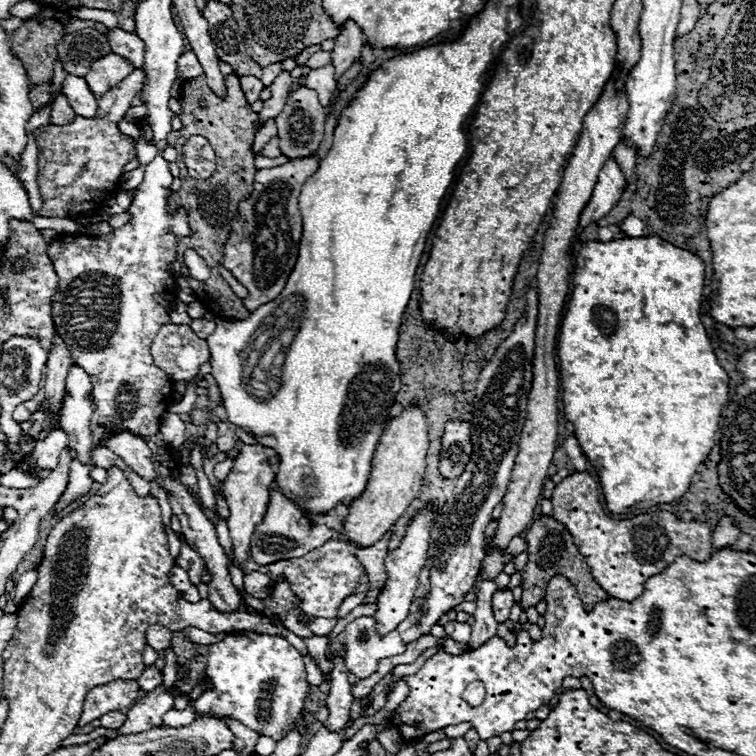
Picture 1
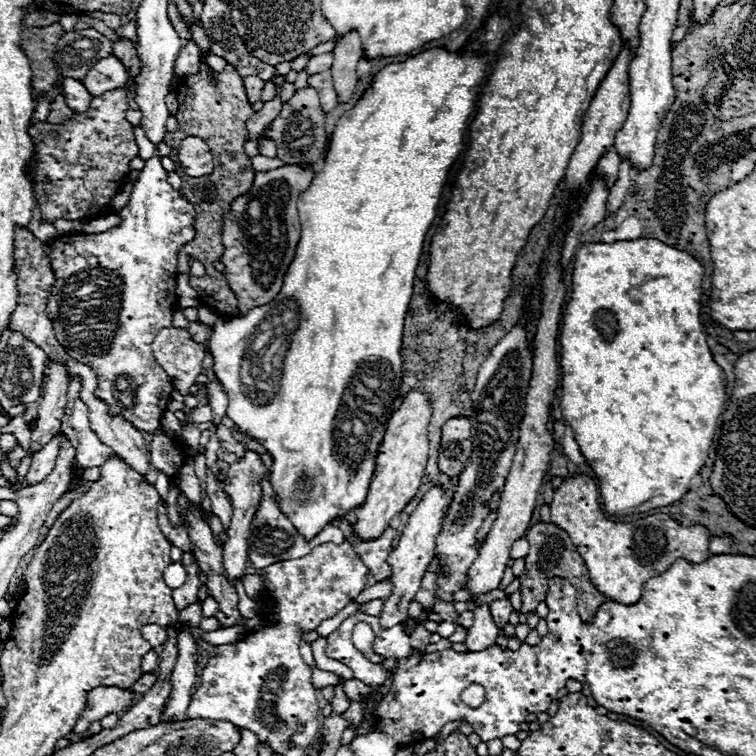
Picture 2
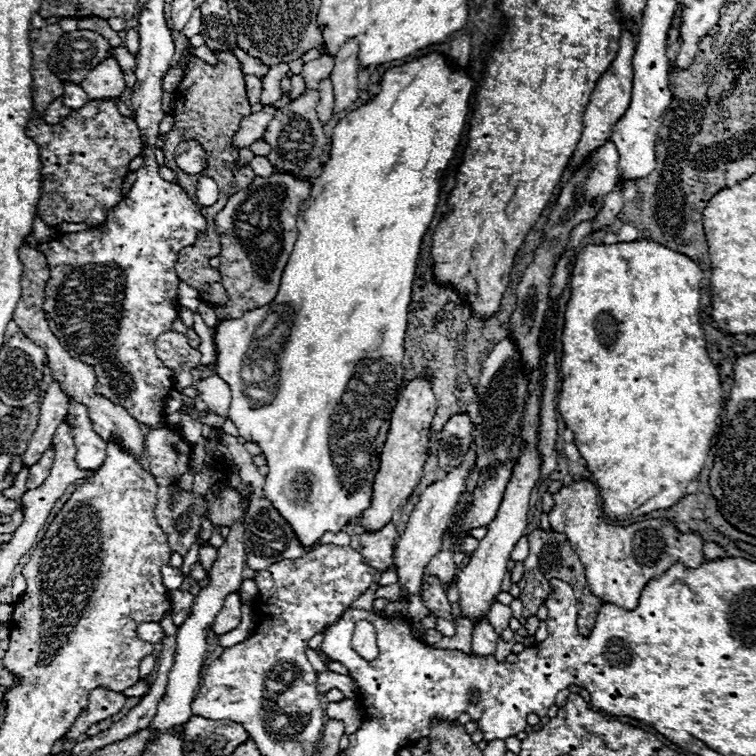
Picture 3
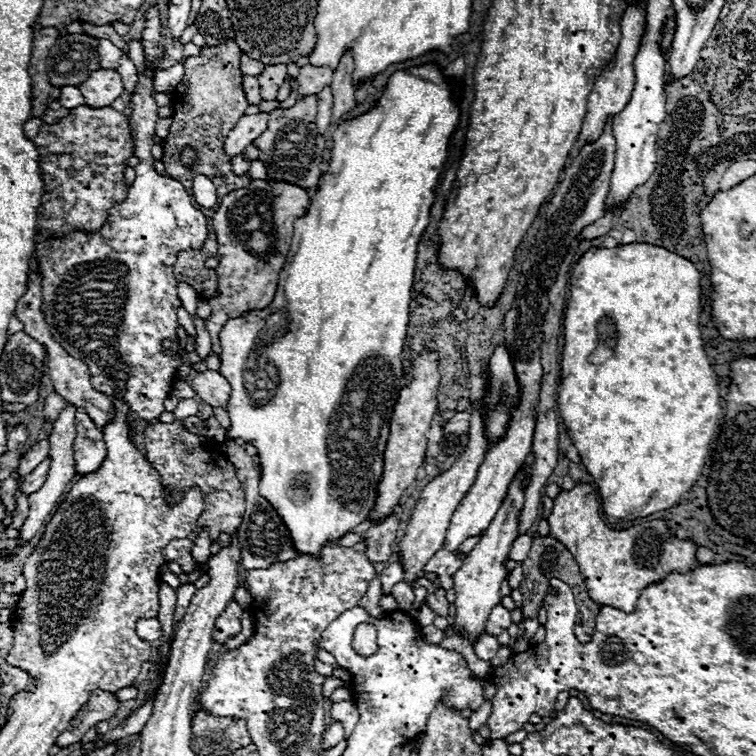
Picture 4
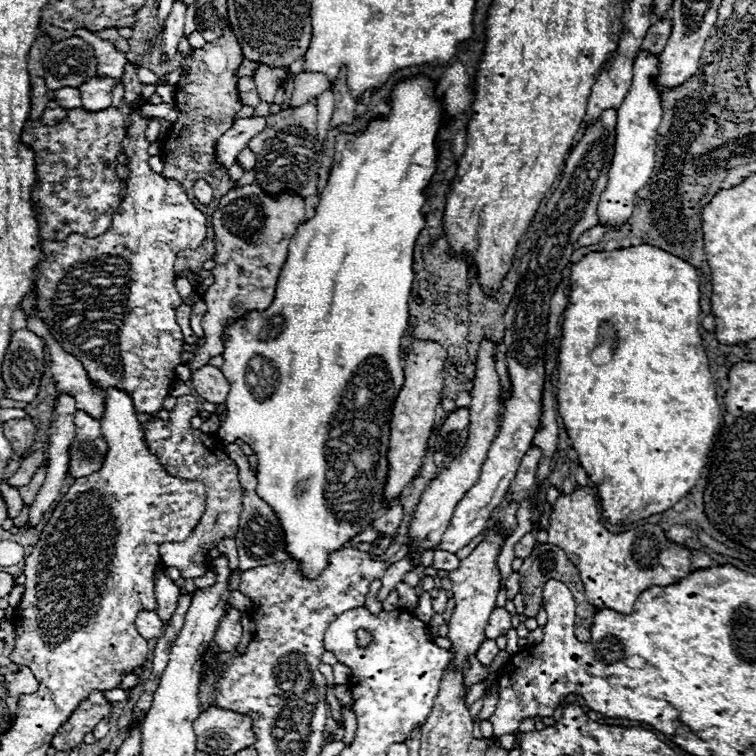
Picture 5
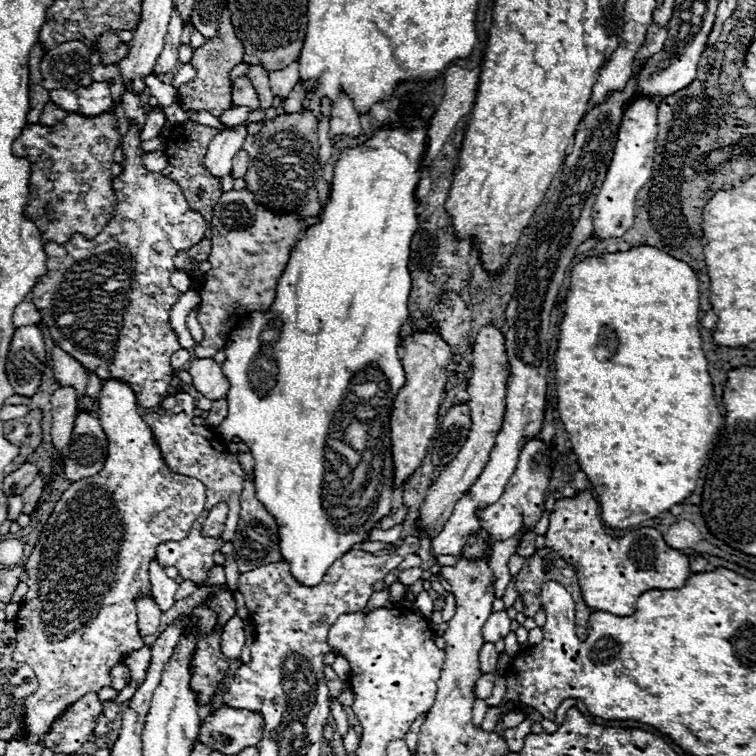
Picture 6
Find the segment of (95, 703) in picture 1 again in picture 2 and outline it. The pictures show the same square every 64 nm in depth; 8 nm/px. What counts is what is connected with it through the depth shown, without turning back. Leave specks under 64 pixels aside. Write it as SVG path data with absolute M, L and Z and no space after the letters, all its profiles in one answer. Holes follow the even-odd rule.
M98 686L98 690L90 690L86 710L82 712L82 718L78 718L74 732L80 734L92 722L102 720L108 714L126 710L128 706L132 706L132 698L134 698L132 690L122 690L118 686Z

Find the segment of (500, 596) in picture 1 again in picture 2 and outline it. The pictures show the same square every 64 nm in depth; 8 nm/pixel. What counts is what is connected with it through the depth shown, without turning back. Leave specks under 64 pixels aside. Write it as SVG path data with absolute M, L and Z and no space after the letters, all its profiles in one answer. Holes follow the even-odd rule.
M502 598L502 600L494 600L490 602L490 614L496 622L498 628L504 628L504 624L508 622L508 616L512 612L512 604L510 604L510 598Z

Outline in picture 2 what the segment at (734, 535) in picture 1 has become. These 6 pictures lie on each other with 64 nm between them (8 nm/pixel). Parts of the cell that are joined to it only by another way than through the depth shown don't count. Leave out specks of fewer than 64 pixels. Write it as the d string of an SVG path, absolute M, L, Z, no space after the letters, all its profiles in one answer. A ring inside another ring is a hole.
M730 534L712 536L710 538L710 552L712 554L730 554L730 546L732 544L734 544L734 538Z

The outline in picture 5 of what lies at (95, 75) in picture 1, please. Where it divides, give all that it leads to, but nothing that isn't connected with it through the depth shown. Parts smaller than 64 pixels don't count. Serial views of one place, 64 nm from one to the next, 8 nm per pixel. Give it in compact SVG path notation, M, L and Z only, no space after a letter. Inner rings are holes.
M94 76L90 78L90 82L84 82L82 86L78 86L80 94L82 94L82 108L90 110L90 112L98 112L104 108L110 108L110 100L112 100L112 90L118 82L110 76Z

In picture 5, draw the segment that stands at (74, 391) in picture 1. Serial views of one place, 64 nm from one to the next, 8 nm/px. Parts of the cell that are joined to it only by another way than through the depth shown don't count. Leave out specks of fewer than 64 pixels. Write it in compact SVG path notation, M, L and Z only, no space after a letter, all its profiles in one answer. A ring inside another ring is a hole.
M86 412L76 414L76 436L70 446L70 476L82 478L100 470L106 458L106 440L100 422Z

